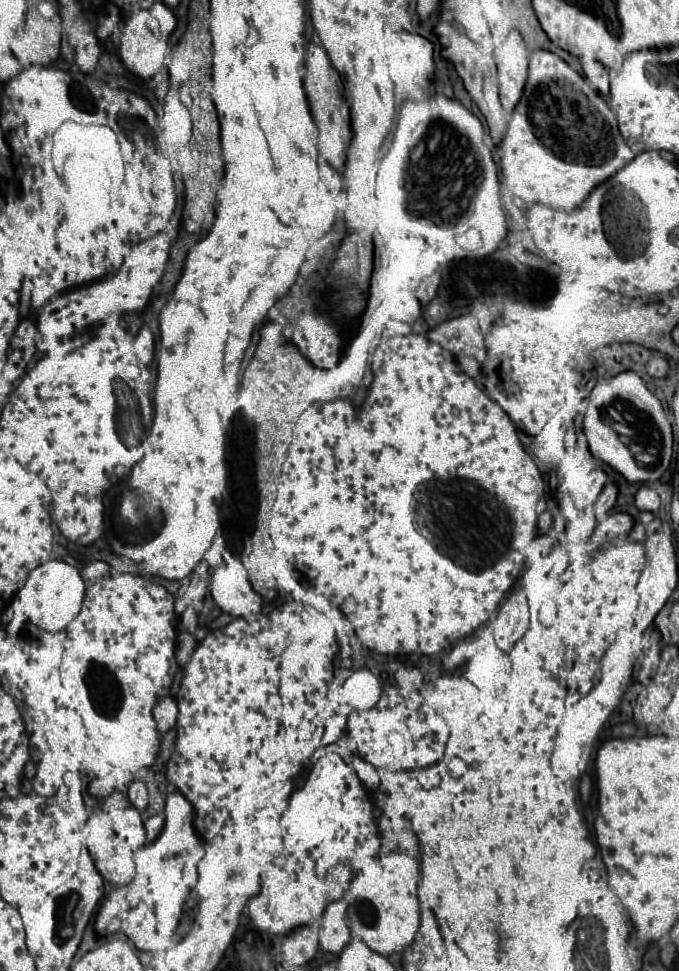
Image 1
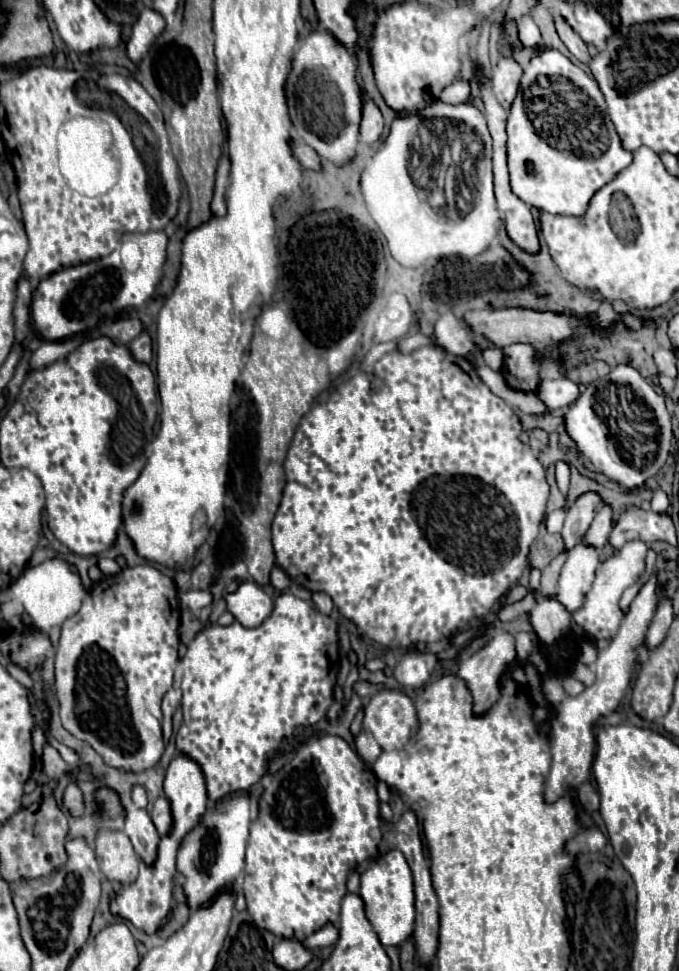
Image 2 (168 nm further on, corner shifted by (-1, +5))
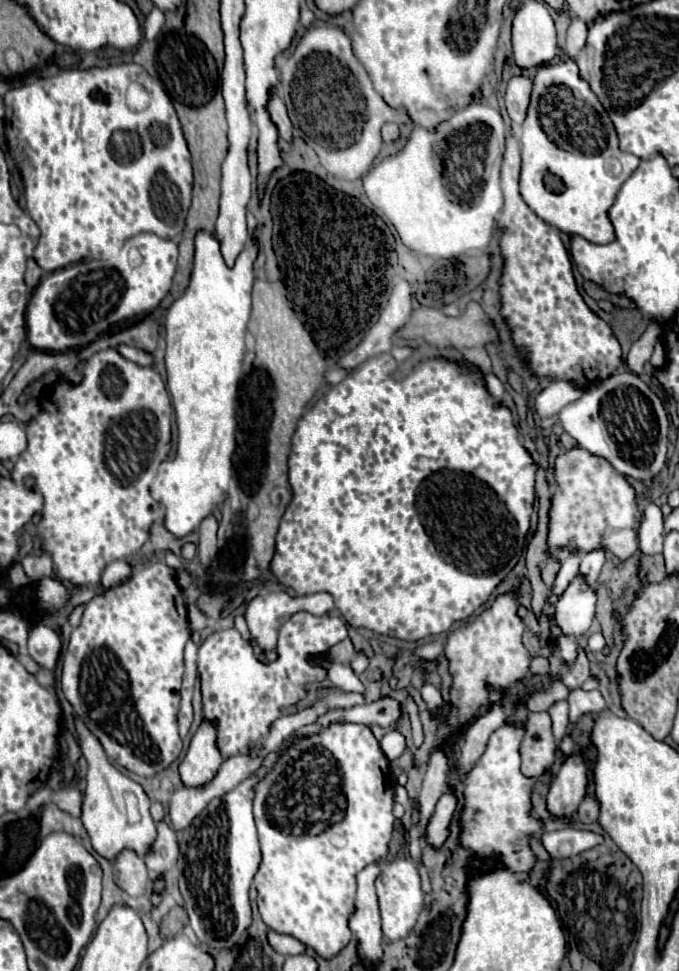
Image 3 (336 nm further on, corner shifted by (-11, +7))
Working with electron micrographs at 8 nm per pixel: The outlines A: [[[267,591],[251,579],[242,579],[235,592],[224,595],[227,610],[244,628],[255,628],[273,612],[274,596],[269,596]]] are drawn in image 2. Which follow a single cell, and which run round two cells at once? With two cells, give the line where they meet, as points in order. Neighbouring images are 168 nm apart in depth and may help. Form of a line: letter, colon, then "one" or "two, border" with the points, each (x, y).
A: one

